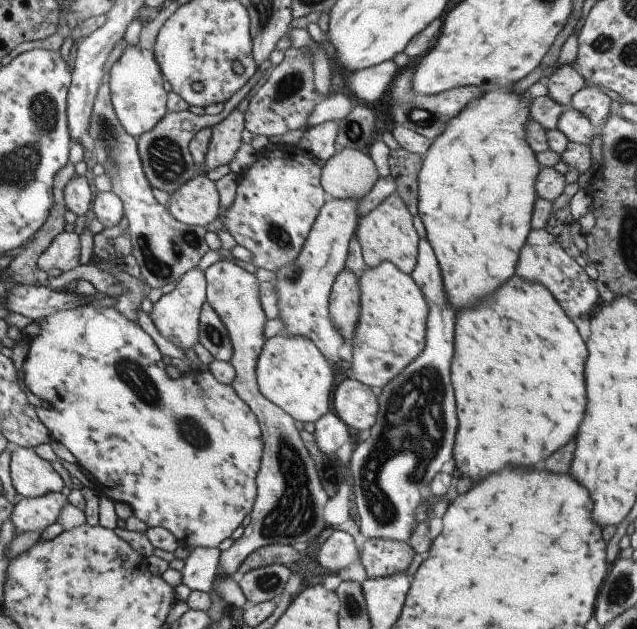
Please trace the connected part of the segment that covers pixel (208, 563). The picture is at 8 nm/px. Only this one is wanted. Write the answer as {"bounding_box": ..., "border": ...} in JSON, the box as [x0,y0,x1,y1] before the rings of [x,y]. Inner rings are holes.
{"bounding_box":[181,547,220,593],"border":[[[195,547],[181,570],[182,583],[191,591],[209,593],[214,588],[220,552],[215,547]]]}

